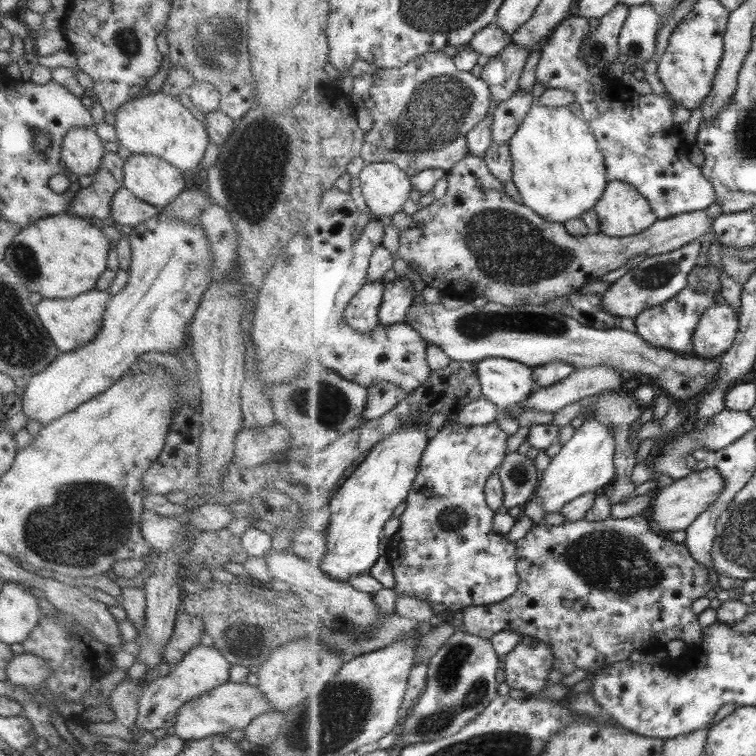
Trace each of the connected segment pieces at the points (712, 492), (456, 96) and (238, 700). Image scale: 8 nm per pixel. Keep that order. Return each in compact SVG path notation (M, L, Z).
M708 467L706 470L694 471L687 478L682 478L672 485L662 488L650 508L649 516L658 528L668 532L687 531L712 505L726 492L726 482L720 470Z
M431 52L395 69L380 69L374 88L363 104L375 121L367 132L361 157L366 164L397 164L412 178L428 169L451 171L470 154L468 134L492 110L493 90L489 82L462 71L455 57Z
M225 682L216 688L202 693L202 695L186 701L176 715L174 730L176 735L185 741L193 741L212 736L224 735L225 732L240 730L250 724L254 718L270 711L272 706L257 686L248 683Z

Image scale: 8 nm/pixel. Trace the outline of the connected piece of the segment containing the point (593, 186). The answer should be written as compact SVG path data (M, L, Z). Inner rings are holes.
M537 103L510 144L515 160L515 184L523 202L550 222L566 224L569 220L581 218L586 212L594 210L605 197L610 184L609 167L592 124L581 111L572 112L569 106L558 108Z

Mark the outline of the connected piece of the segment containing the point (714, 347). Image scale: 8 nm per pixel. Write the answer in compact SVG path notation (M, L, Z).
M728 301L716 303L702 318L693 342L696 353L702 358L718 359L737 342L741 334L738 309Z

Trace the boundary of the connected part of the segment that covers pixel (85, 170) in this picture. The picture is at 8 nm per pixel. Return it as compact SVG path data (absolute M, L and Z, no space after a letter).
M94 127L72 128L62 141L61 157L68 169L80 175L94 174L106 152Z

